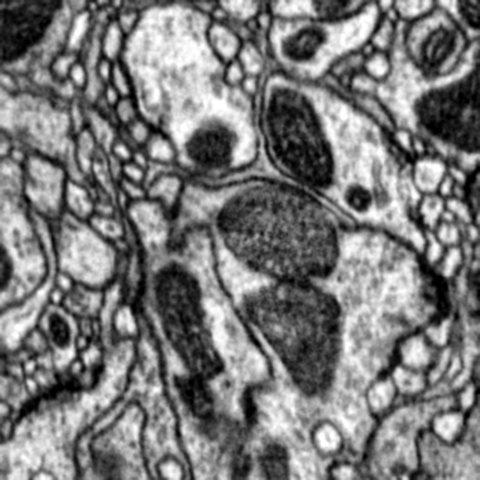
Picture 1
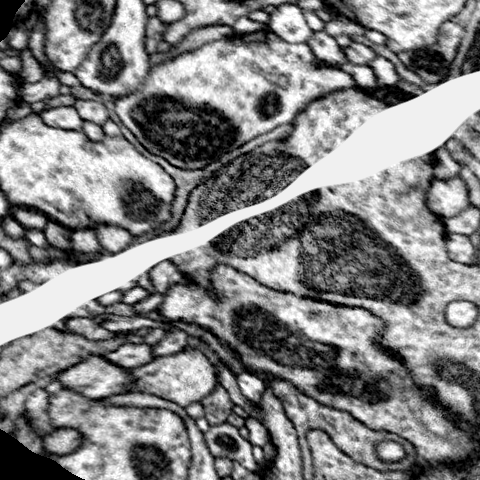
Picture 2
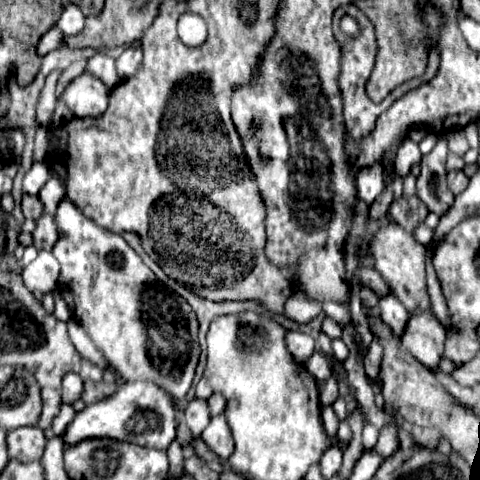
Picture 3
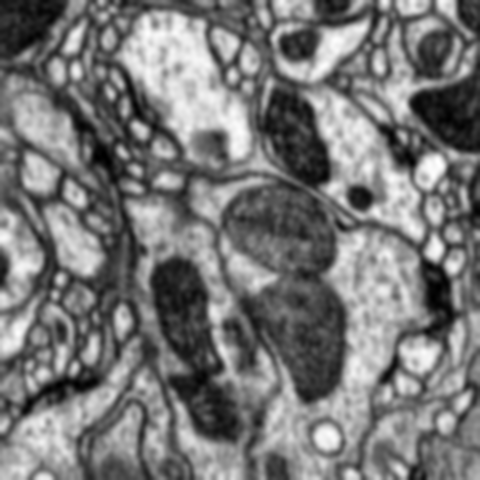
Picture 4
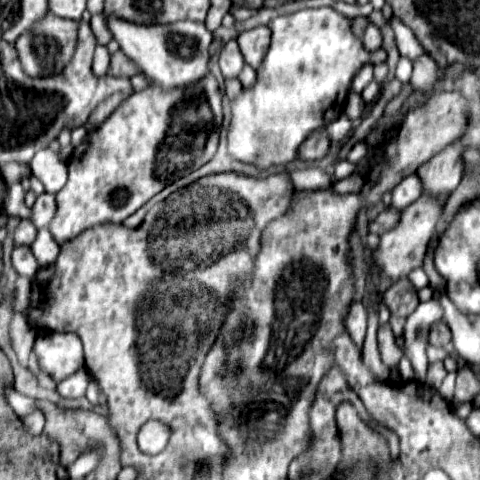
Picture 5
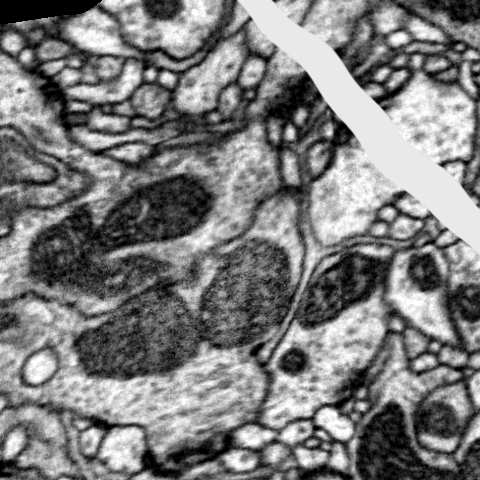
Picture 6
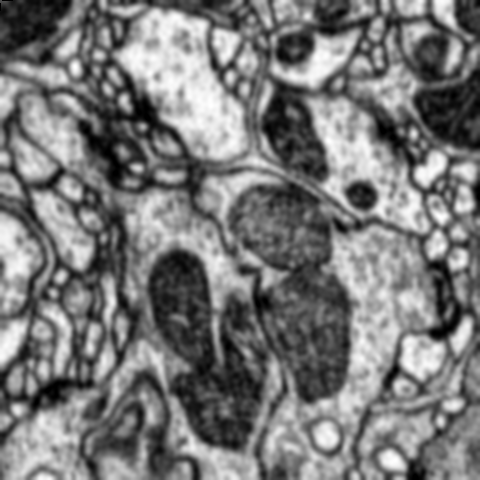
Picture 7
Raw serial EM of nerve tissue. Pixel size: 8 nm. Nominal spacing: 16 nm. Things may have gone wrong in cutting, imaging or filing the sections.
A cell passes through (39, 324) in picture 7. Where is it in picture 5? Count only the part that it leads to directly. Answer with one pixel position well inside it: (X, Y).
(438, 334)

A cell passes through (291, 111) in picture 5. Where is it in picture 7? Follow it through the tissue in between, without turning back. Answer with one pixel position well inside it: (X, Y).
(166, 55)

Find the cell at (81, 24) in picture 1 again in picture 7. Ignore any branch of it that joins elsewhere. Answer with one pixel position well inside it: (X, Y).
(62, 53)

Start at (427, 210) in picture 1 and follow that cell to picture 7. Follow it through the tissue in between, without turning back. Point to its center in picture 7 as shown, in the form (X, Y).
(441, 215)

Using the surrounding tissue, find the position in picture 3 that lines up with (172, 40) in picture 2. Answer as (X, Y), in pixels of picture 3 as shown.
(98, 372)

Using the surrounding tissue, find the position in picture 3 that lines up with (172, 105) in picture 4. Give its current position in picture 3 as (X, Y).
(282, 385)

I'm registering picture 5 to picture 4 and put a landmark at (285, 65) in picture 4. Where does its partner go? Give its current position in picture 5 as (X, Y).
(194, 65)

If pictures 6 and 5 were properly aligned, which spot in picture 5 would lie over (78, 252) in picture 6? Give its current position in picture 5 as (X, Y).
(262, 394)

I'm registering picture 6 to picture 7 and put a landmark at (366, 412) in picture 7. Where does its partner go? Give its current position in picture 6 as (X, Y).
(63, 406)

